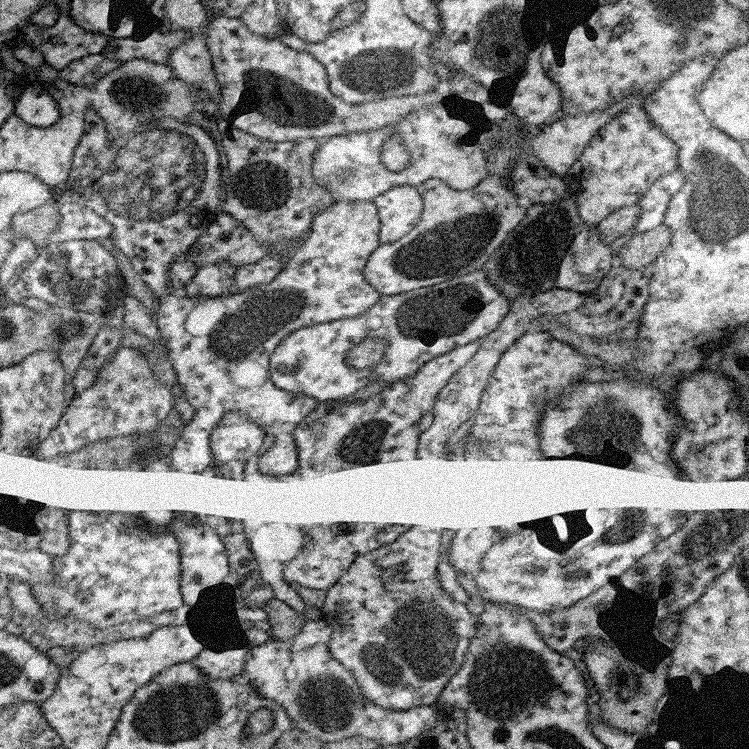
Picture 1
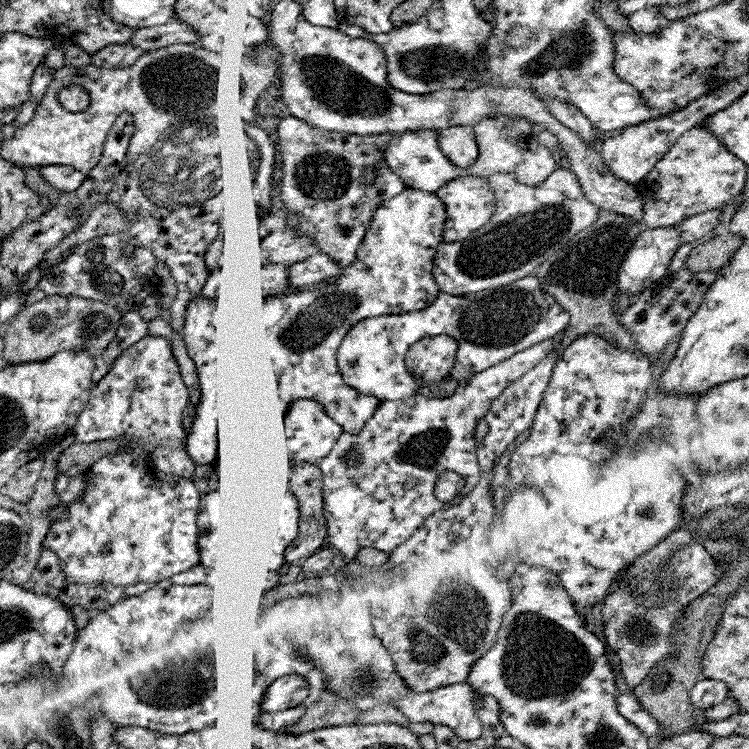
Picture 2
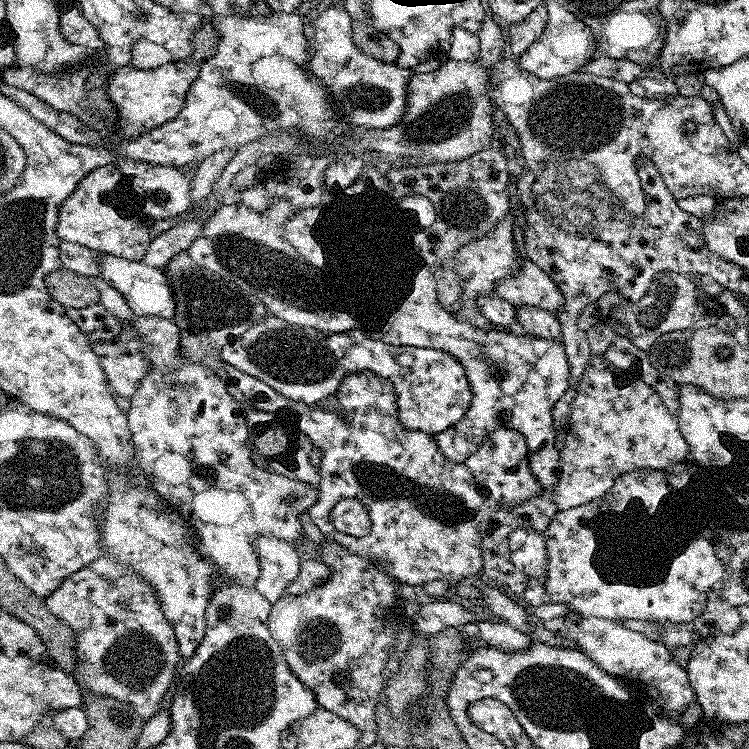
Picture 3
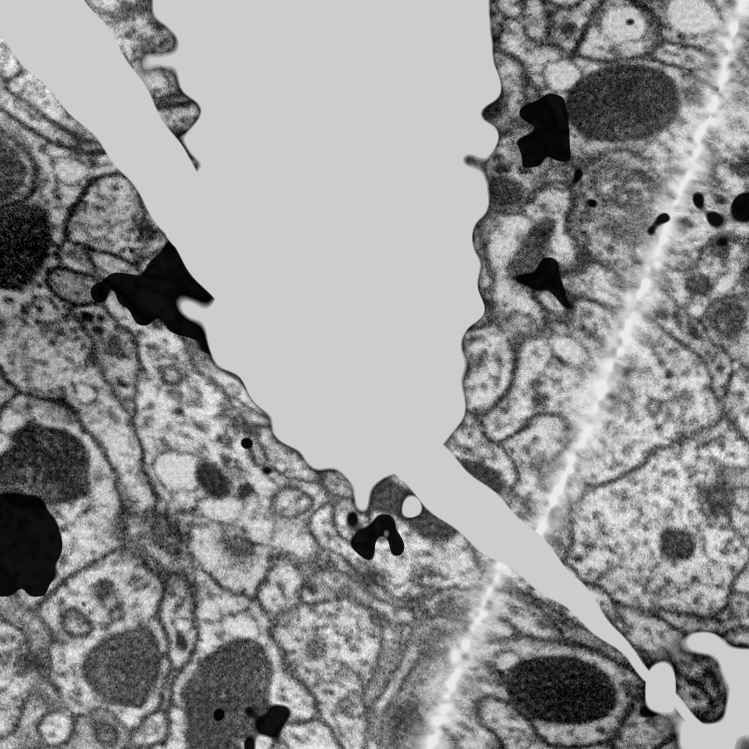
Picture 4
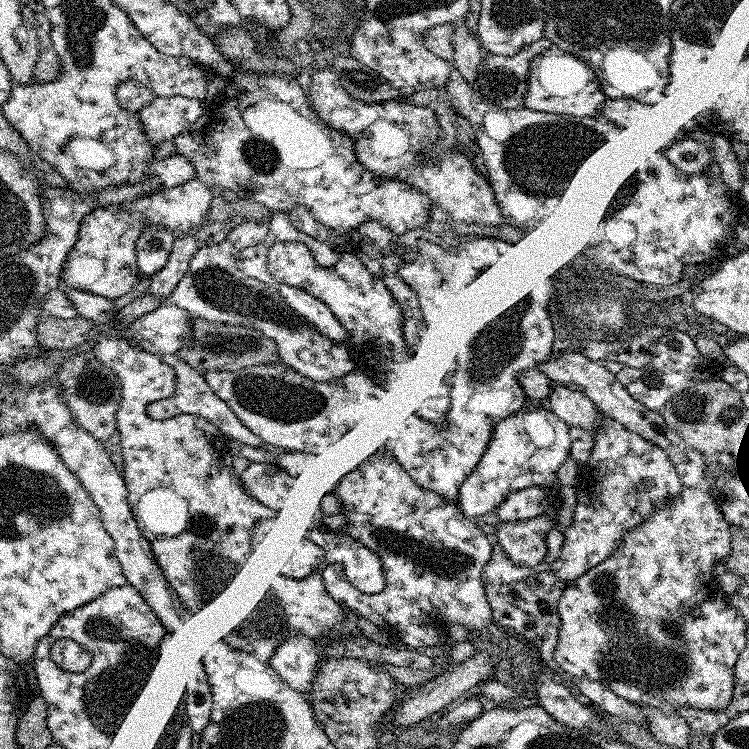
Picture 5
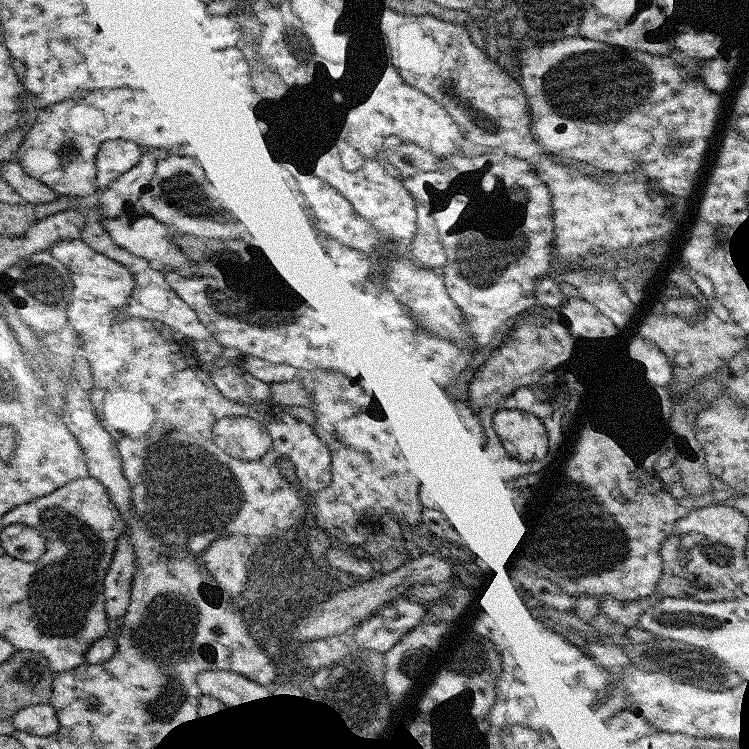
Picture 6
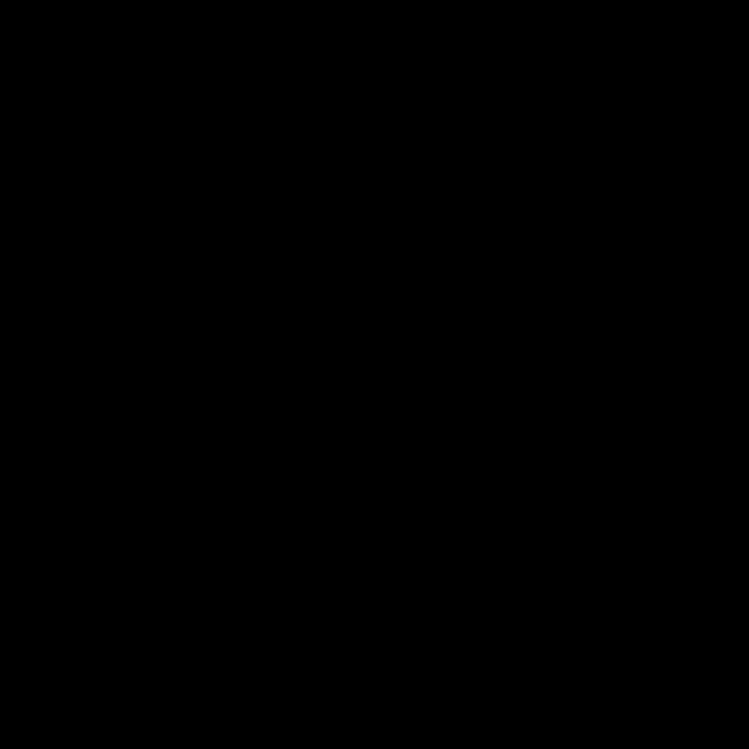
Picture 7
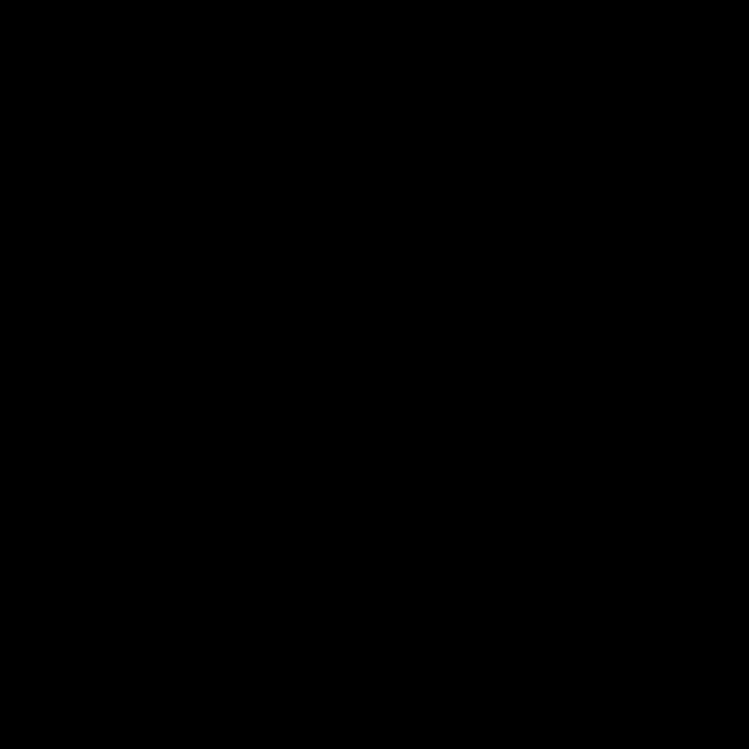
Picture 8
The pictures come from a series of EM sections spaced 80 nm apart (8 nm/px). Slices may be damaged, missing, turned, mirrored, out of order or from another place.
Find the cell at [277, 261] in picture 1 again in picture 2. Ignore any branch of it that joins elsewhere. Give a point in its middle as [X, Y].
[317, 268]

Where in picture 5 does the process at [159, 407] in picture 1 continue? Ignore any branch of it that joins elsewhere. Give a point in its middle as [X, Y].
[627, 475]

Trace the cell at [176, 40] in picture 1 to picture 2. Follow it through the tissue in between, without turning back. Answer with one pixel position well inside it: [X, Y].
[174, 32]

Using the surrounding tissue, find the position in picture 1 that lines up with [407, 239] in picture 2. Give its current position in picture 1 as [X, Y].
[341, 246]

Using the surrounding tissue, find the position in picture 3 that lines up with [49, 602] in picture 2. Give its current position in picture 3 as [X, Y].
[710, 632]

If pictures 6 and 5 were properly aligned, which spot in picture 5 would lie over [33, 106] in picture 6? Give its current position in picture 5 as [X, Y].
[74, 215]

